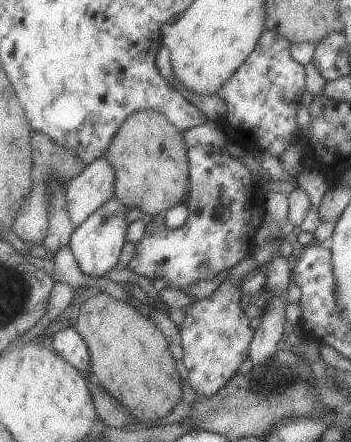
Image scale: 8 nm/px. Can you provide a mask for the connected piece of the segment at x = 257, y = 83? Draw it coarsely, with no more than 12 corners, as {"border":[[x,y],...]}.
{"border":[[264,29],[215,91],[274,159],[300,136],[304,65]]}

